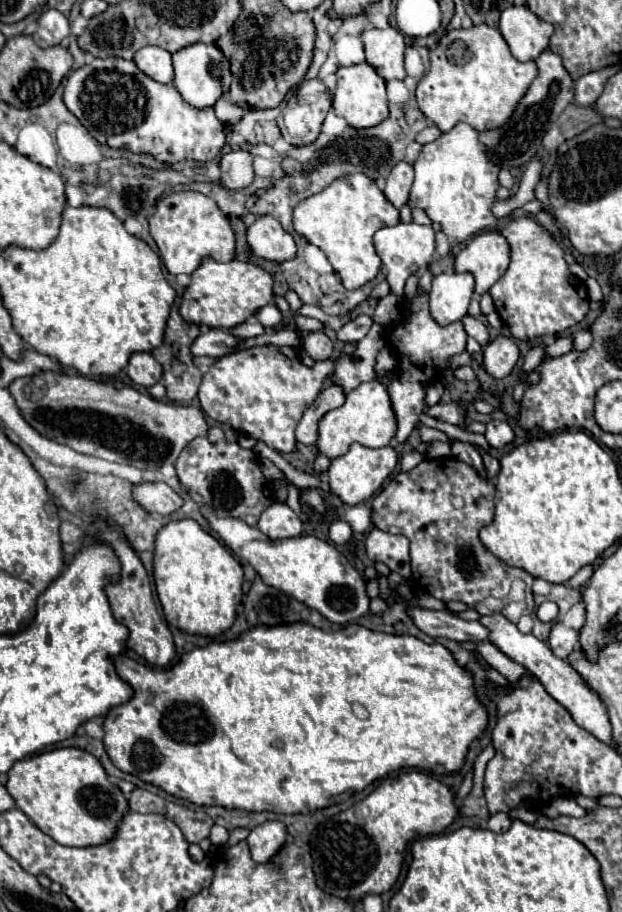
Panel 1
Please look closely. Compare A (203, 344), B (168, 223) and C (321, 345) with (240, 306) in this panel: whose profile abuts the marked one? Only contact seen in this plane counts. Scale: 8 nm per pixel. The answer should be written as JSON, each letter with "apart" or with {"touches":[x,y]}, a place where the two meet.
{"A":{"touches":[216,328]},"B":{"touches":[214,259]},"C":"apart"}

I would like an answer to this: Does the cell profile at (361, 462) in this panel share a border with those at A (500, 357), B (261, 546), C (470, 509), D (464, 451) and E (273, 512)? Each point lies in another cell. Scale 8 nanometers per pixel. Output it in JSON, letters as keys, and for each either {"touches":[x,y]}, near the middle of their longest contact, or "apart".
{"A":"apart","B":"apart","C":{"touches":[383,485]},"D":"apart","E":"apart"}

